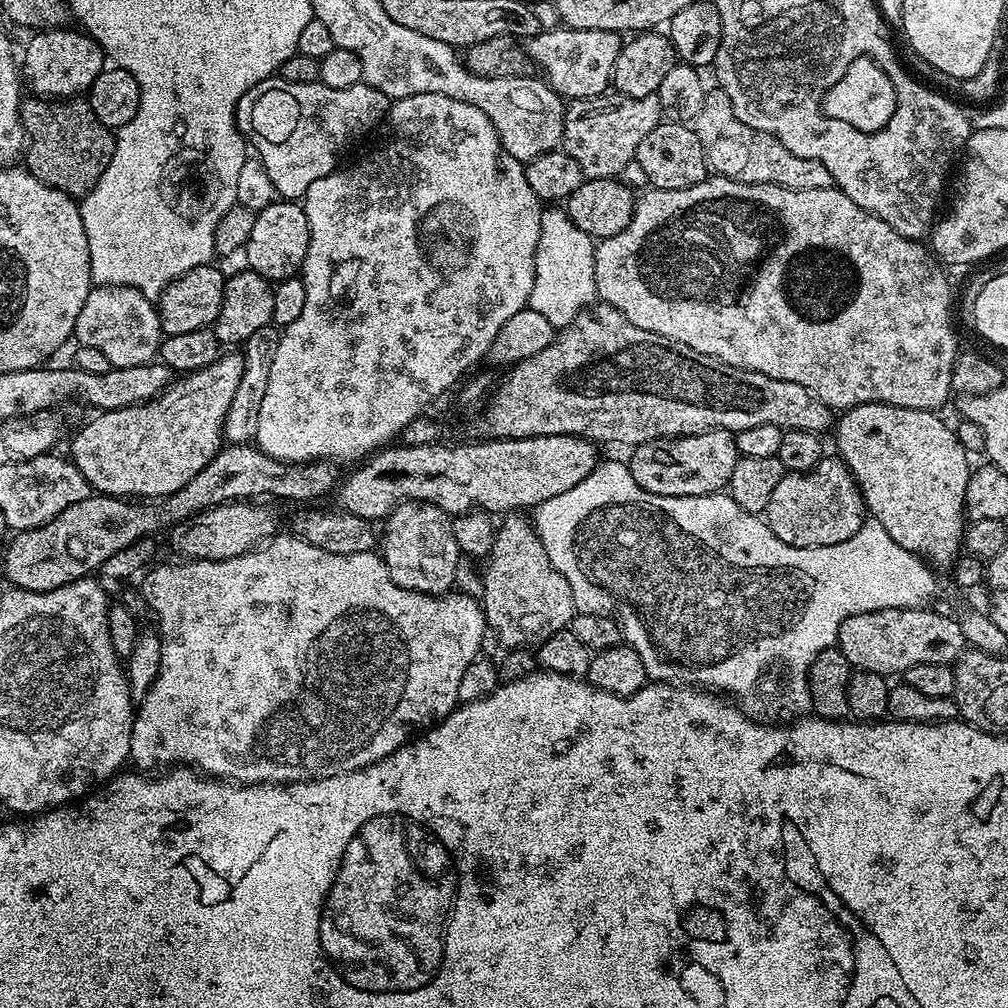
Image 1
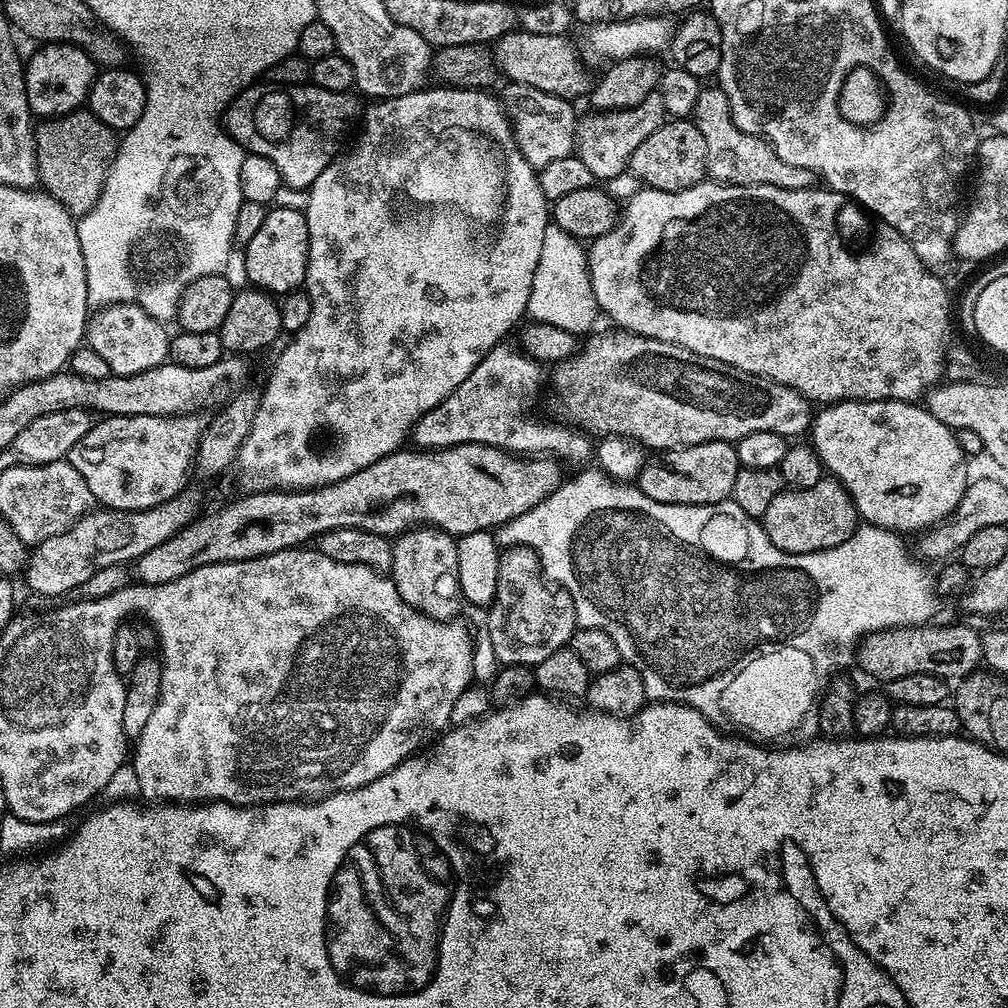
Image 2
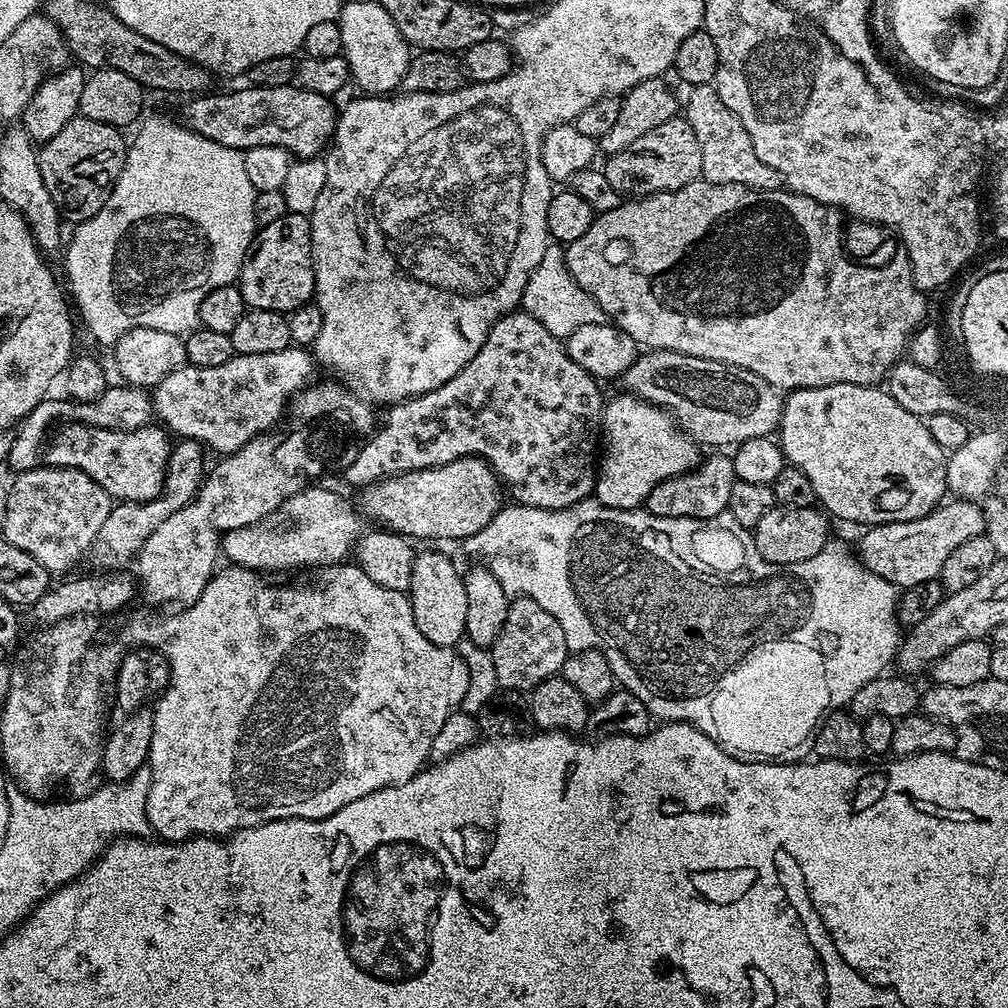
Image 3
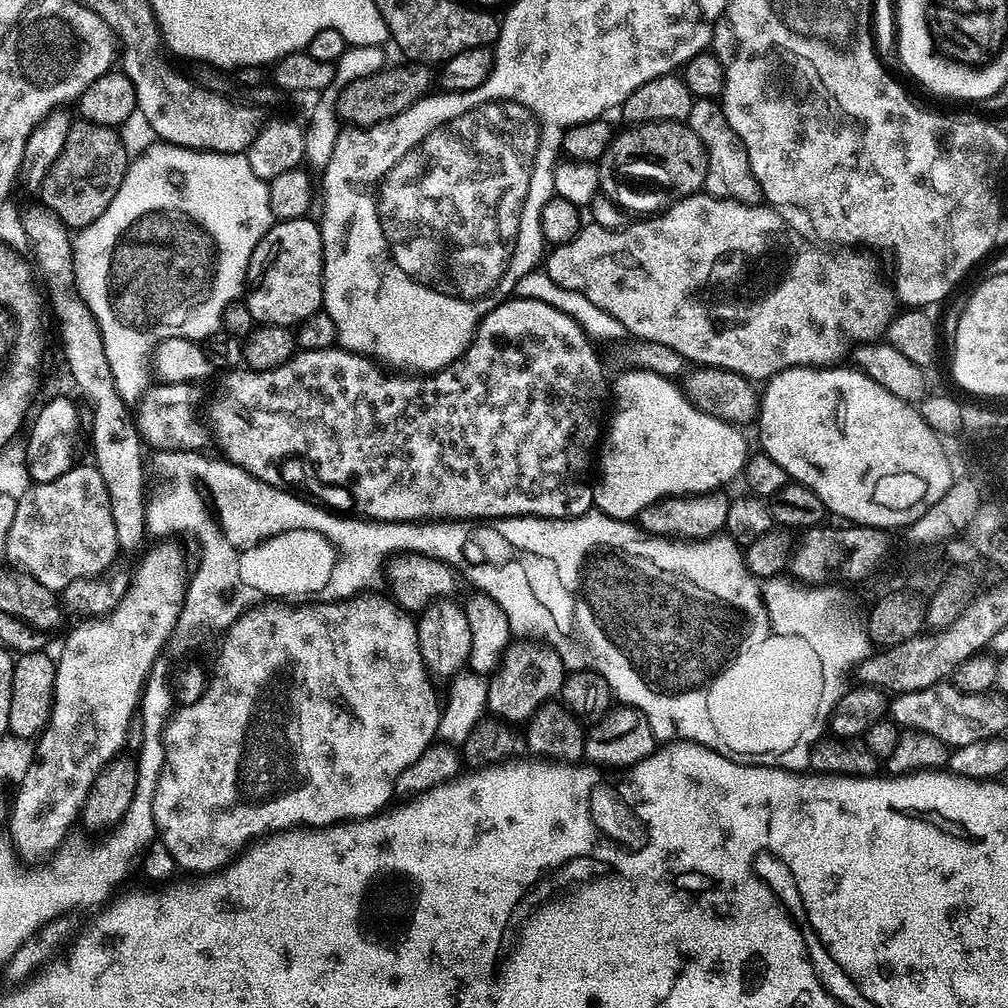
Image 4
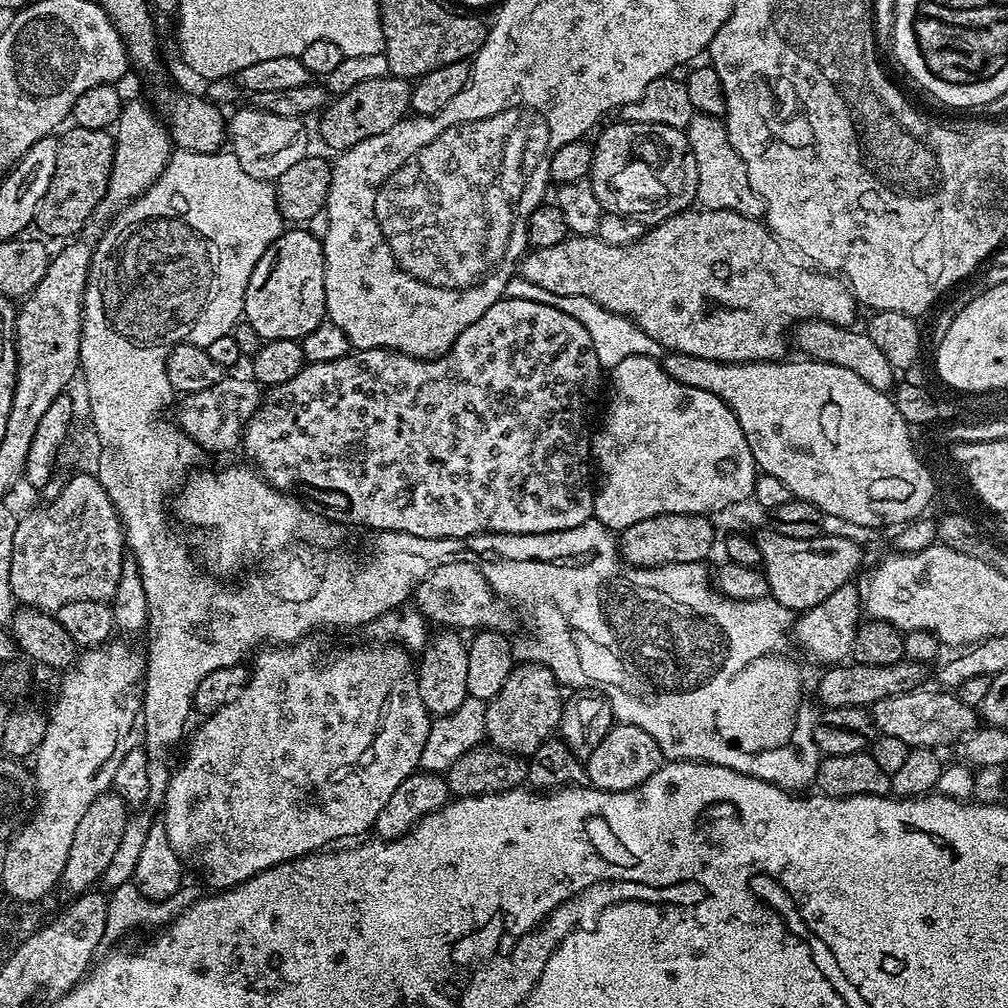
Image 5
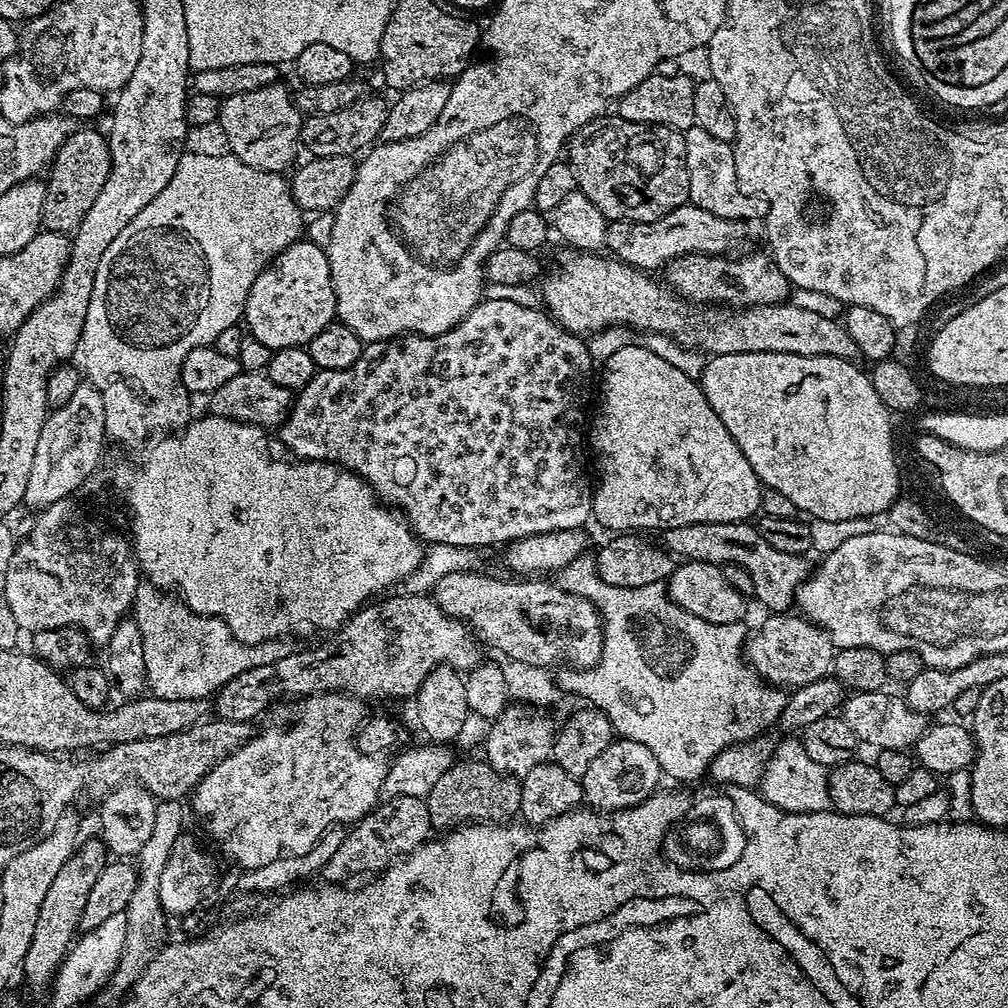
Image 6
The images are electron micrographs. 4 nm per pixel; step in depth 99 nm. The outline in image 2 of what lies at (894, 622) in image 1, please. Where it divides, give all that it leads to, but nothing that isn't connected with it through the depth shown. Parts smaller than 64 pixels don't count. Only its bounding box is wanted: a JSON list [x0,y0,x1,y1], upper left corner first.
[858,622,982,682]

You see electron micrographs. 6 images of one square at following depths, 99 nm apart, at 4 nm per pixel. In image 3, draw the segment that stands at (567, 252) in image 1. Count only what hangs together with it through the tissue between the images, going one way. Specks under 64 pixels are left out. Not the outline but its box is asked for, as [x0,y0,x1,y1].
[520,242,606,338]

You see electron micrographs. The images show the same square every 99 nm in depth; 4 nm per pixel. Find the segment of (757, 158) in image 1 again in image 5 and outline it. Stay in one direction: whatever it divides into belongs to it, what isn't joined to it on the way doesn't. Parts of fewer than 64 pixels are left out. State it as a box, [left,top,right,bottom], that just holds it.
[686,114,764,217]

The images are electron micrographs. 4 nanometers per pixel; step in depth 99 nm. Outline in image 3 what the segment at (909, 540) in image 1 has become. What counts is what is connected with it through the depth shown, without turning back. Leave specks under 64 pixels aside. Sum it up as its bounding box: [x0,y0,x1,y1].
[778,384,947,526]

